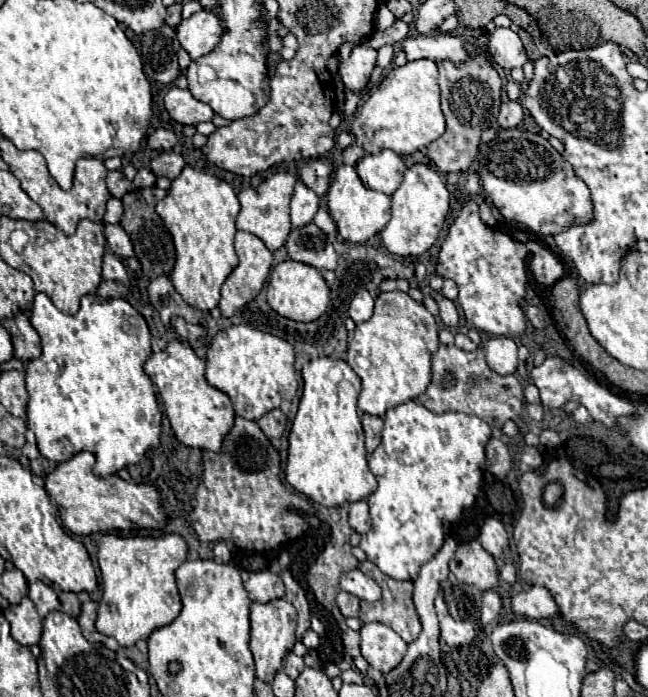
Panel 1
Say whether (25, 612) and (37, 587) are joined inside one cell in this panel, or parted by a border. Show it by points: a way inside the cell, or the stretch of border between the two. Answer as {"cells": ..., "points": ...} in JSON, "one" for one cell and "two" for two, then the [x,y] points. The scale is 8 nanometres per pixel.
{"cells":"two","points":[[28,596],[34,602],[35,608],[37,609],[39,616],[41,616],[41,618],[44,619]]}

